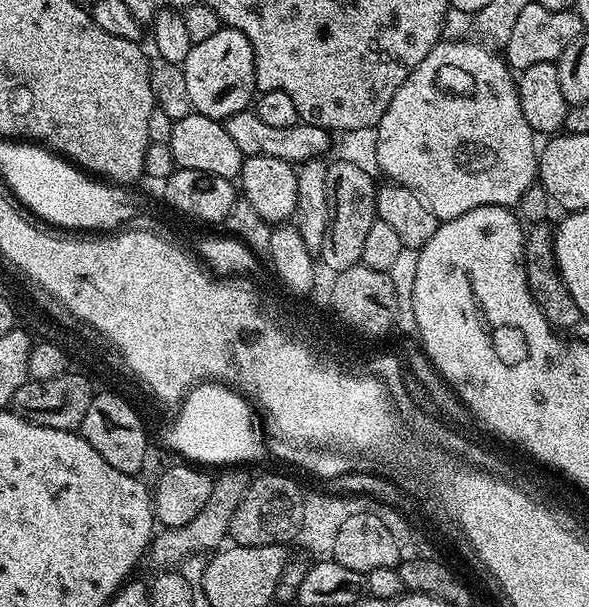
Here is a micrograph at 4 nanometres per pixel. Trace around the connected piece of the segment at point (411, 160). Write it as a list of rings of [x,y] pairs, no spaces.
[[[441,39],[402,82],[374,129],[376,160],[388,175],[385,177],[419,194],[441,222],[482,206],[511,209],[538,180],[537,137],[522,114],[514,73],[499,51],[491,52],[484,44]]]

